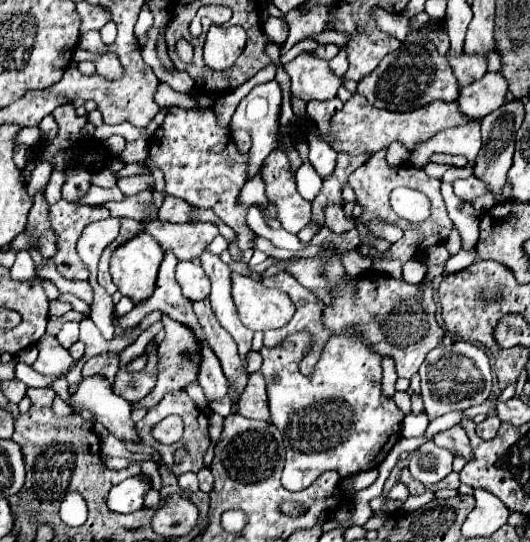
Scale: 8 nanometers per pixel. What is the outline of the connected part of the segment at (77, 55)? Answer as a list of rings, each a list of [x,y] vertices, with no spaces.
[[[76,47],[73,60],[81,62],[81,57],[94,63],[97,73],[104,79],[118,79],[122,73],[122,63],[114,53],[94,54]]]

